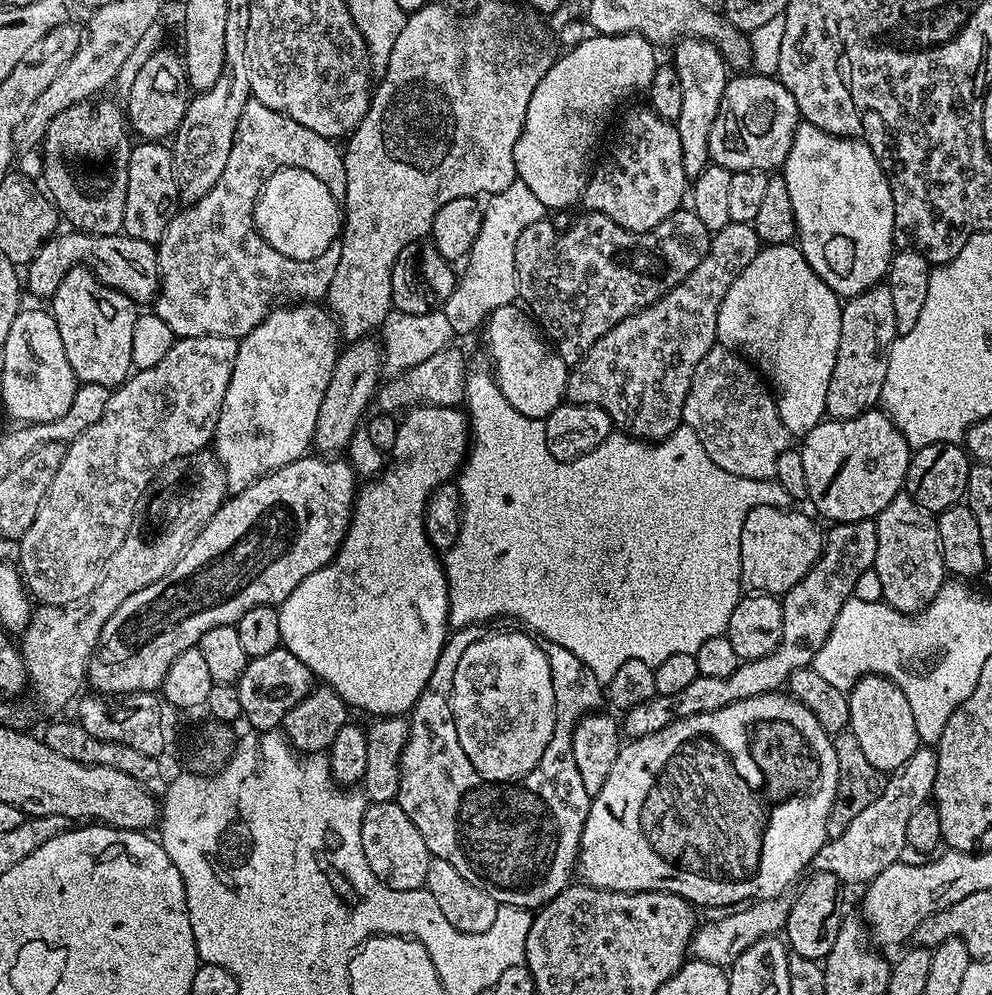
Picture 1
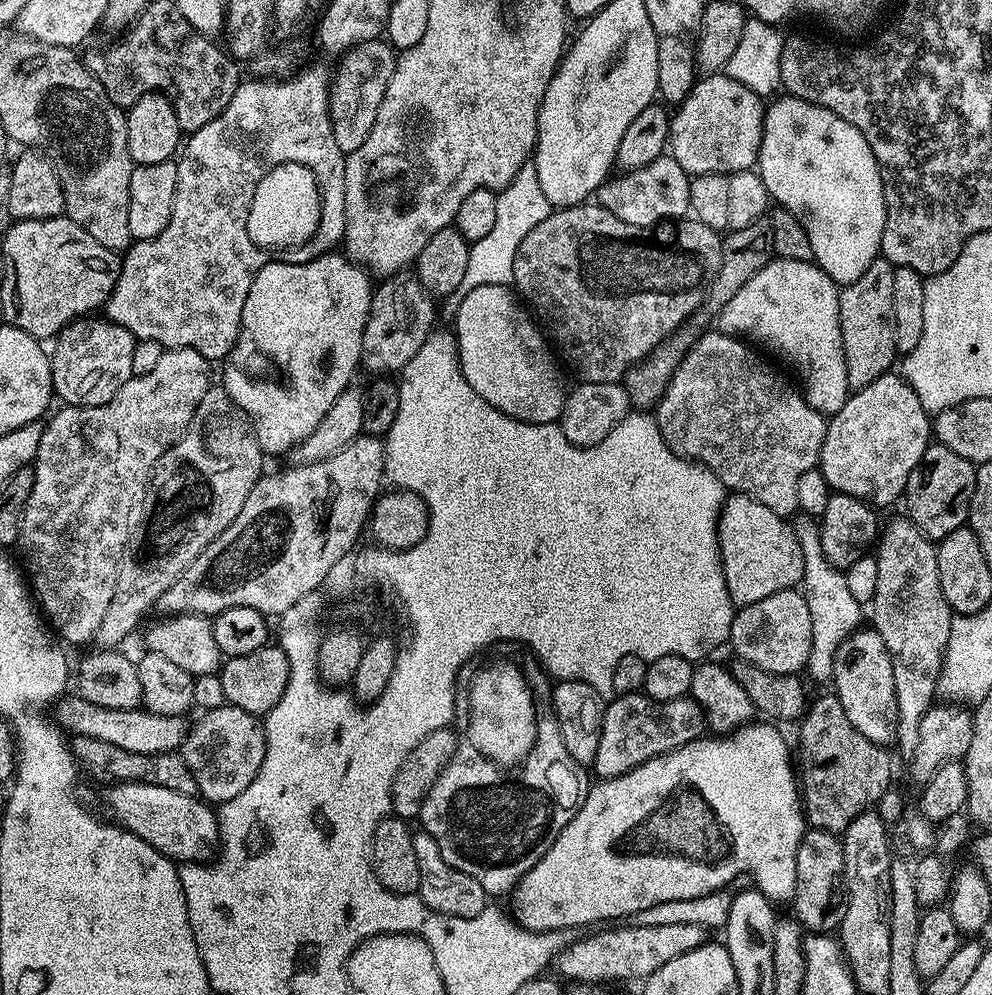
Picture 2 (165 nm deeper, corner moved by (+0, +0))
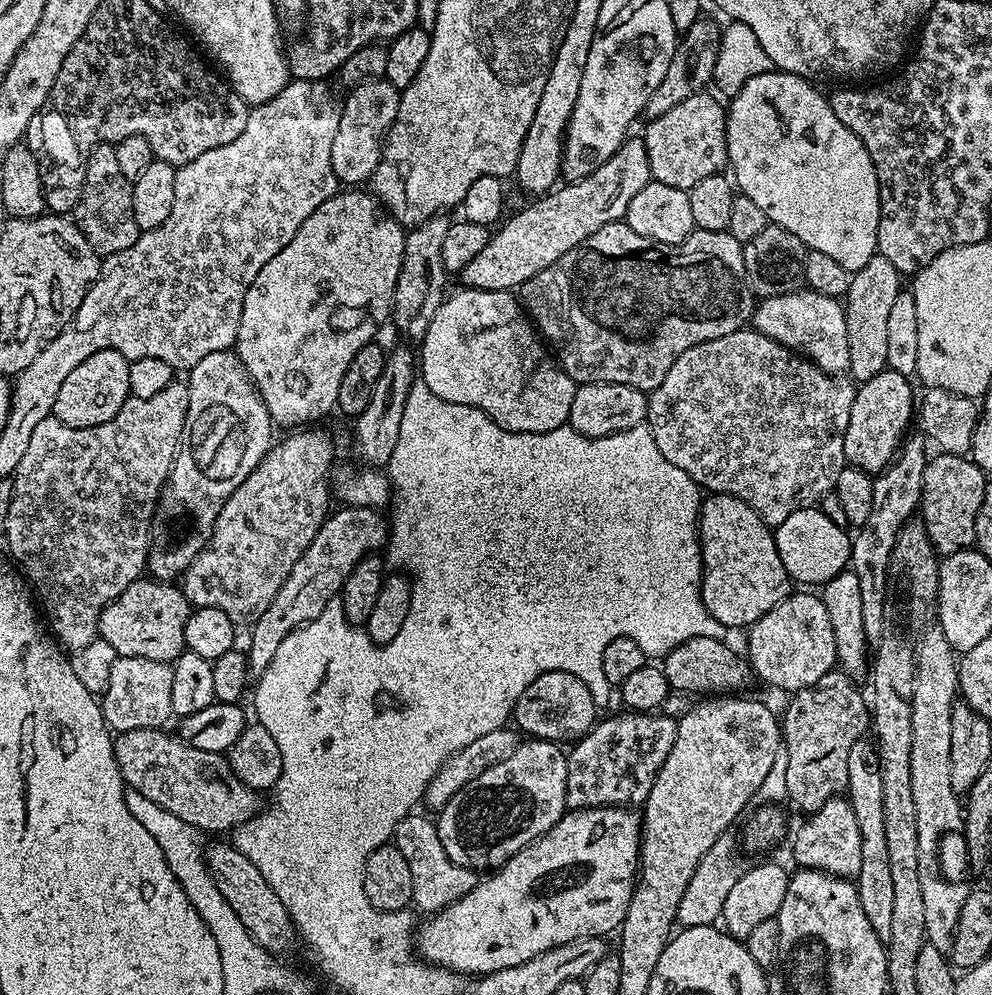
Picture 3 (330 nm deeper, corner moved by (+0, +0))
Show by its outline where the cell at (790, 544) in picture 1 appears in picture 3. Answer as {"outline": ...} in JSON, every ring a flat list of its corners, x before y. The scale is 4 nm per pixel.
{"outline":[[721,492,705,495,700,506,698,535,700,561,704,563,704,574,700,577,702,602,724,629,747,629,790,594,790,581,782,558,778,558,773,529,742,498]]}

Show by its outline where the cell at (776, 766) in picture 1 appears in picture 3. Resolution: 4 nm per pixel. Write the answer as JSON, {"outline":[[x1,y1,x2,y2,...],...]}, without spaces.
{"outline":[[631,807,578,808,565,811,564,817,533,844,511,856,491,874,481,879,458,902,429,915,414,936,419,959,438,968,467,974,472,978,489,976,510,966,522,966,546,950,554,950,566,942,615,933,626,918,632,891,636,889,640,867,640,834,642,816]]}

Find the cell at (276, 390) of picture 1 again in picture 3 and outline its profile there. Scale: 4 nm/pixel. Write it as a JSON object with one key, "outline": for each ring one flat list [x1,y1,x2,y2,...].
{"outline":[[340,190,322,202,302,222,294,239,258,270,258,278,246,290,234,351,252,379,273,425,308,426,311,420,333,411,346,366,354,362,354,354,362,346,377,339,376,331,389,323,394,286,398,282,398,270,402,270,406,229,394,217,382,214,382,205,375,196,360,191,364,190]]}

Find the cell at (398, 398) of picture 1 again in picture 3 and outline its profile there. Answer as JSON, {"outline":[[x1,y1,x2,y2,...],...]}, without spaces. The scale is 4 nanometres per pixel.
{"outline":[[298,430,294,436,288,436,284,441,273,443,268,453,262,458,260,465,250,474,250,478,246,478,246,482,242,482,242,486,238,486,238,490,234,490,234,494,230,494,230,498,222,506,222,510,216,519,216,525,212,531,212,537,208,539,208,545,200,551,198,558,194,558,194,562,190,562,190,566,184,572,182,577,182,591,184,597,188,599,189,605,196,608,217,608,222,610,222,614,226,614,226,618,230,618,230,622,237,626,251,626,256,623,258,618,262,618,262,614,266,614,266,610,270,606,270,602,274,602,274,598,278,594,278,590,286,582,286,578,290,574,290,570,294,570,294,562,298,562,298,558,302,558,302,554,306,550,306,546,310,546,310,542,314,542,314,534,330,515,330,507,328,508,328,496,330,500,330,473,332,468,332,440,324,432,308,432,312,430]]}

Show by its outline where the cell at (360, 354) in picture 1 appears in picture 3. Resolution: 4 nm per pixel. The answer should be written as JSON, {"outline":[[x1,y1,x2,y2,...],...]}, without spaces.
{"outline":[[441,214,438,216,432,216,426,222,417,224,415,228,407,229,406,235,404,237,404,257,402,258,402,270,398,270,398,282,394,286,394,298,392,299,392,314,390,317,391,323,394,325,396,323,396,328,405,336,408,340,413,340,413,342,419,342,424,339,426,330,430,330,430,322,434,322,434,314,438,314,440,309,440,303,446,299,446,291,444,292,444,287,447,286,448,280,450,280,449,273,445,272,442,266,442,241,446,239,446,230,450,223,449,217,447,215]]}

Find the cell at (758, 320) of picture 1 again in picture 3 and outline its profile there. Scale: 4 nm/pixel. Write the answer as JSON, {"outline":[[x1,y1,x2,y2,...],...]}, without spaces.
{"outline":[[797,290,763,297,755,305,750,321,757,332,777,340,782,346,799,352,806,360,818,365,830,376,847,373,850,366,850,346,846,346,846,318,843,303,837,297,811,290]]}

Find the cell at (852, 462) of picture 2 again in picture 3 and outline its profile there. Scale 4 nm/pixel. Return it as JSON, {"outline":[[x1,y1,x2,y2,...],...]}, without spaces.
{"outline":[[885,370,857,387,844,435,844,459,851,467,879,474,891,464,892,457,899,452,900,445,909,435,908,423,914,420,912,383,909,377]]}

